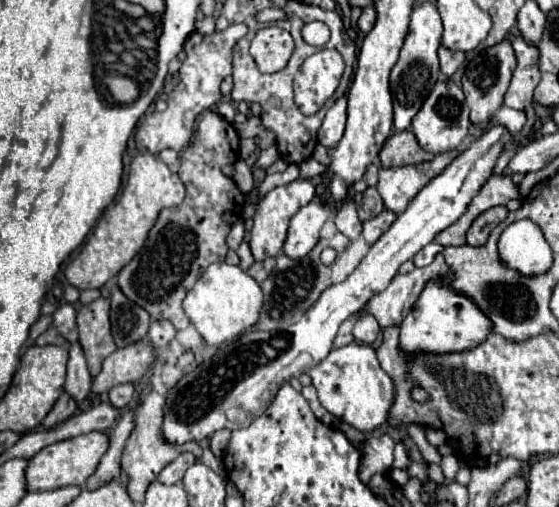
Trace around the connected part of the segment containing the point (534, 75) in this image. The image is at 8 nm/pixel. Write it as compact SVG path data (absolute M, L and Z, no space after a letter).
M520 35L514 39L514 51L518 67L512 75L512 83L504 95L504 105L512 109L524 109L526 103L532 103L532 93L540 81L538 69L538 47L528 45Z

